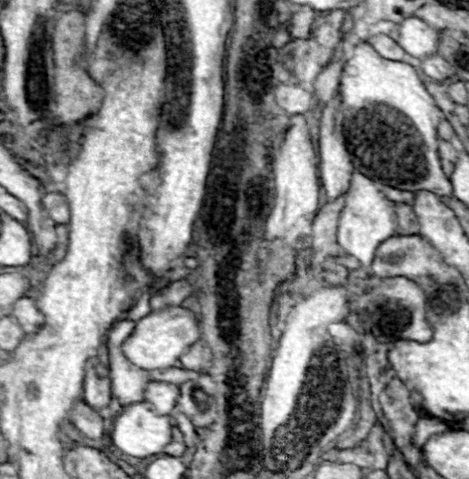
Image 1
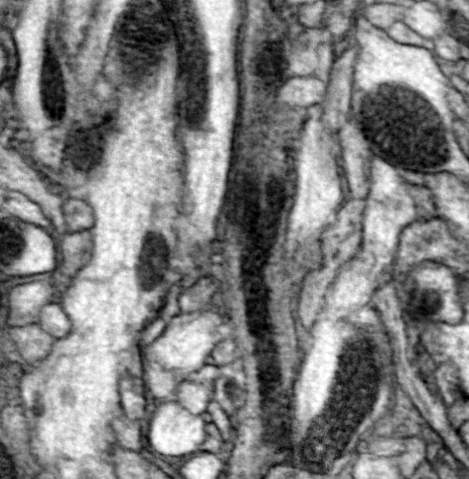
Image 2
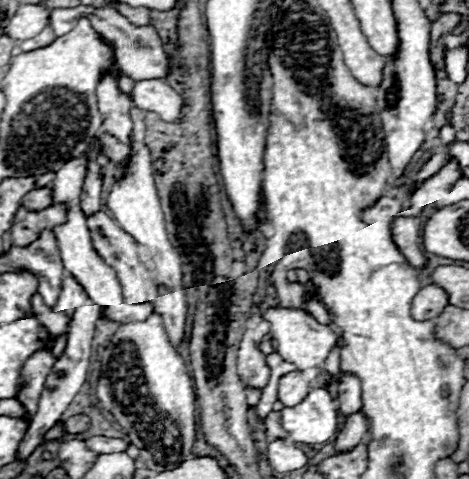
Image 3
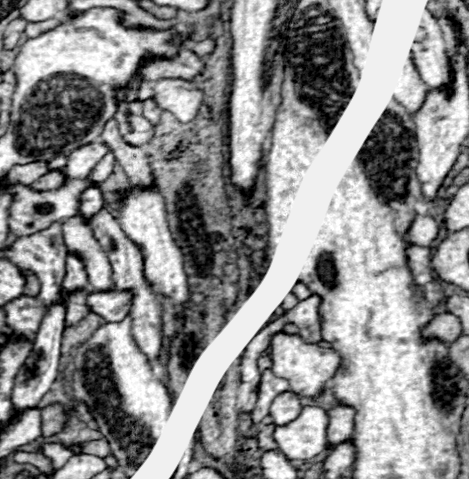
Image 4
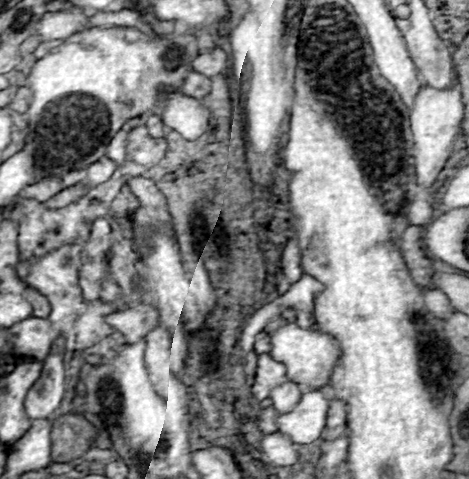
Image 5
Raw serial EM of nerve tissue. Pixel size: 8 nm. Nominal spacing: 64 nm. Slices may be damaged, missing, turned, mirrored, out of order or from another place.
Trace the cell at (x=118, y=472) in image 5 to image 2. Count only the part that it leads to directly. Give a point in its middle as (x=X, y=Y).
(x=394, y=446)

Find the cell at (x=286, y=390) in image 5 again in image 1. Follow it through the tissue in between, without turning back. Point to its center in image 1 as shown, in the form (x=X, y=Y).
(x=162, y=396)

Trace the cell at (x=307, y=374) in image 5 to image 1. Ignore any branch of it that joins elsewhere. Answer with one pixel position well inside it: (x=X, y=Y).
(x=160, y=339)

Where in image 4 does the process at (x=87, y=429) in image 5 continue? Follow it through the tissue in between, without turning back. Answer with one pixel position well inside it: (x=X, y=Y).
(x=56, y=418)

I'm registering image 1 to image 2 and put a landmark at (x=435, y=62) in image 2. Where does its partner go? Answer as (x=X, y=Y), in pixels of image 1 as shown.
(x=420, y=79)

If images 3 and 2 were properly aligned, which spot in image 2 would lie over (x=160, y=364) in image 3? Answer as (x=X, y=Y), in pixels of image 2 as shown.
(x=322, y=371)

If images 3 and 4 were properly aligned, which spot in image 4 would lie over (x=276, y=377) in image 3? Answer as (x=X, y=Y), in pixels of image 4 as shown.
(x=269, y=393)

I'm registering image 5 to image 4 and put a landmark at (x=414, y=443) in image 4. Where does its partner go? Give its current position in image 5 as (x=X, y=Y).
(x=407, y=424)

